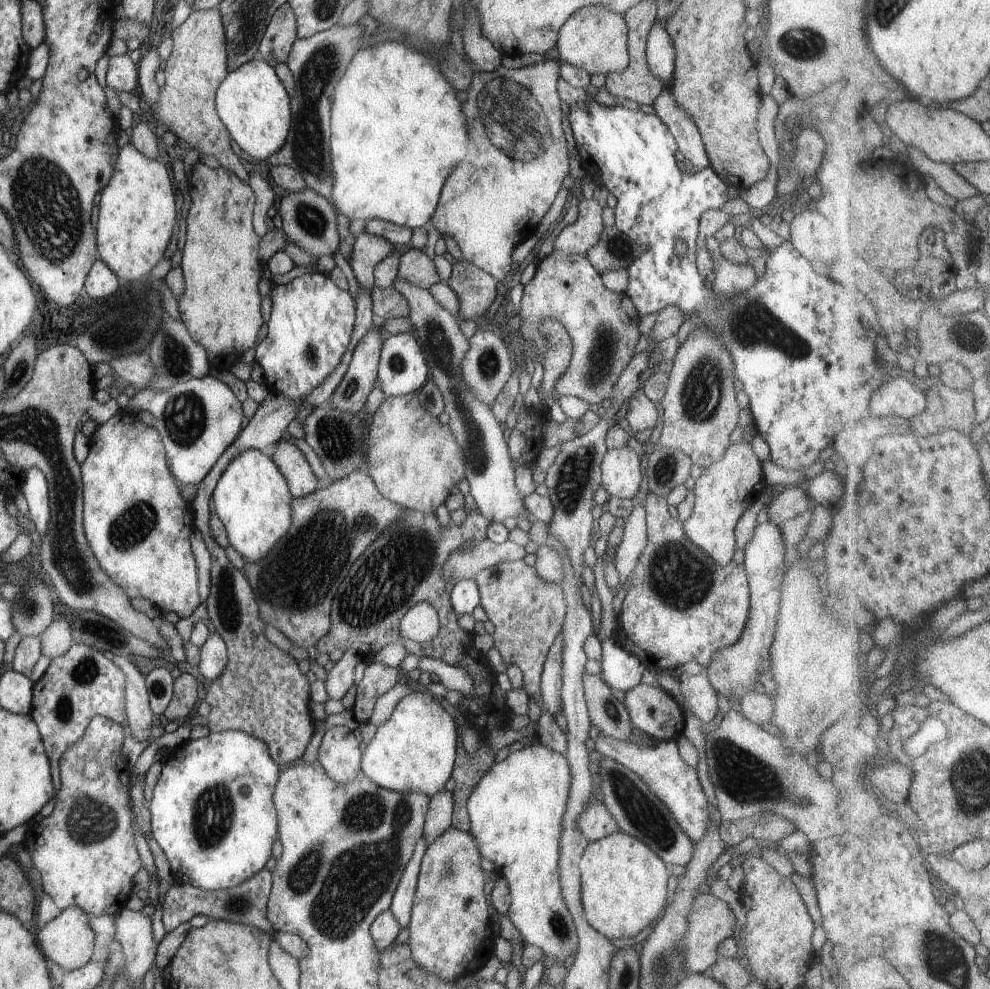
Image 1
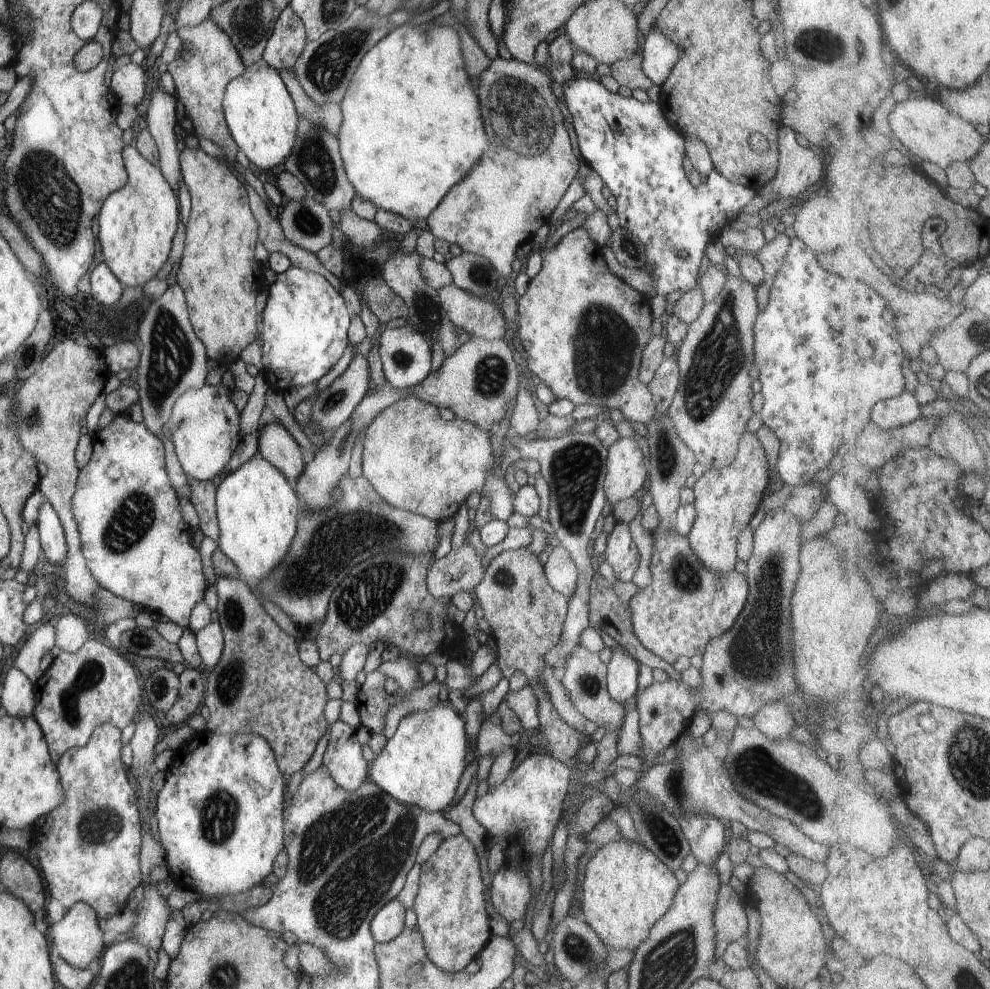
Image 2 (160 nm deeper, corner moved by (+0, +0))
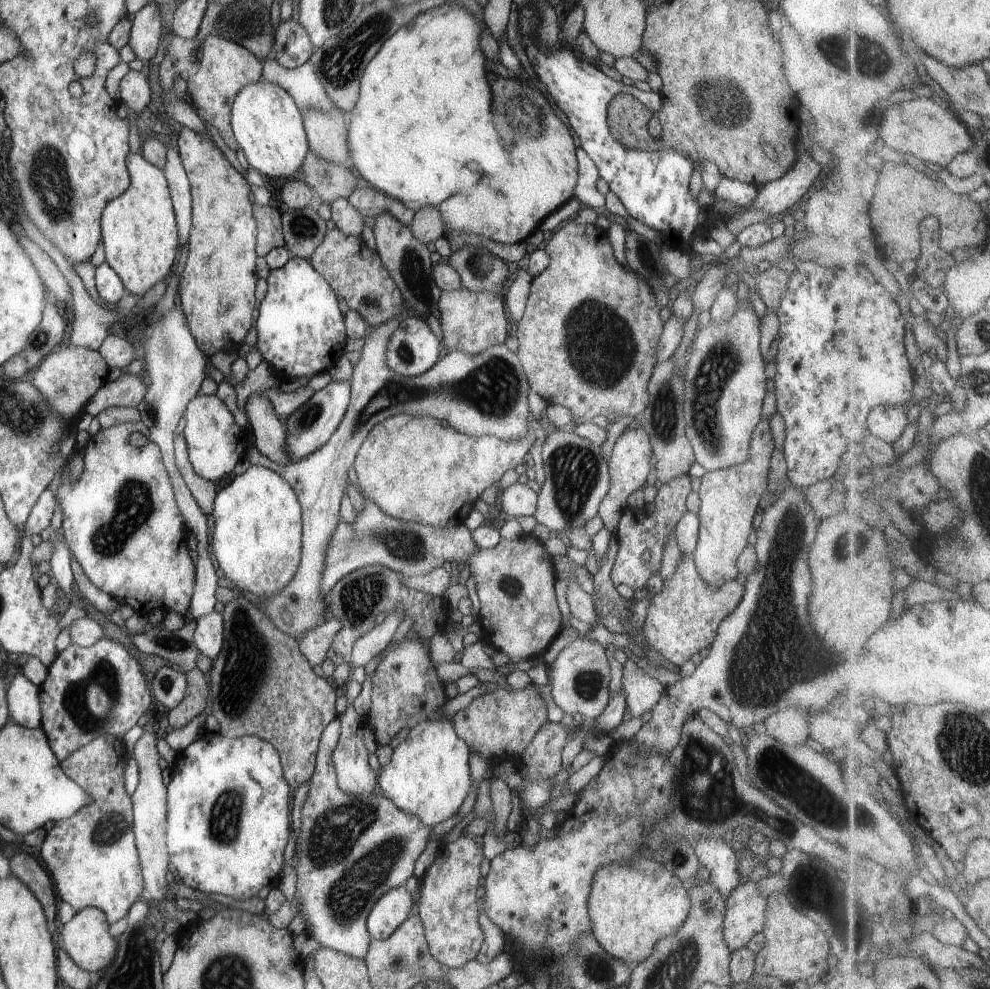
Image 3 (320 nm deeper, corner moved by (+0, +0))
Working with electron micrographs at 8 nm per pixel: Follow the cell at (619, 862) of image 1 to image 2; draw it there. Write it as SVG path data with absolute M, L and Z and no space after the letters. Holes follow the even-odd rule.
M621 839L598 846L585 867L585 877L579 890L580 917L594 930L599 940L609 948L634 951L647 936L653 923L668 911L679 882L673 871L639 842Z

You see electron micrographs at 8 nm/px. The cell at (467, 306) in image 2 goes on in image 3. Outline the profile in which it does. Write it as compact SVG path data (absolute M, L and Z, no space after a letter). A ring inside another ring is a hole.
M465 287L457 290L440 291L438 298L438 321L442 330L441 346L448 352L458 350L476 355L485 347L504 342L507 330L505 308L498 293L481 291L471 292Z

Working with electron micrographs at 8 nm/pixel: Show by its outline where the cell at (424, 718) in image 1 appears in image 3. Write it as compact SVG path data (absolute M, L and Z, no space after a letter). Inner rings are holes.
M451 720L447 721L421 721L409 727L405 740L392 750L389 762L379 770L376 777L376 790L385 795L397 809L416 816L425 826L433 827L438 822L457 813L463 799L471 788L472 780L468 760L470 750L454 731Z

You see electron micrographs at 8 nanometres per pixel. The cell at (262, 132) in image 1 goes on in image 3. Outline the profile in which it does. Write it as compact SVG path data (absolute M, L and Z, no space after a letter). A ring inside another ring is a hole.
M259 80L246 84L235 95L230 108L233 136L247 164L271 178L294 178L308 151L302 114L280 86Z

